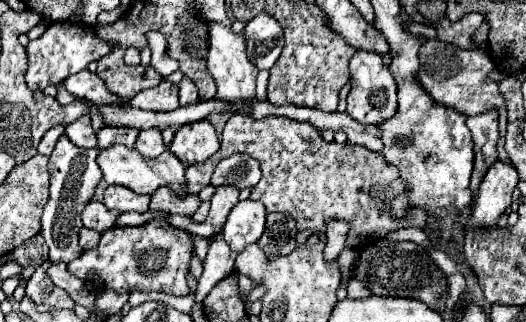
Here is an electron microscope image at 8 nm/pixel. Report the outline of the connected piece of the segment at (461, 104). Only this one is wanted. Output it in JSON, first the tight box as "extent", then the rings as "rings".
{"extent":[418,38,504,116],"rings":[[[436,38],[426,40],[424,46],[420,48],[420,72],[418,72],[420,84],[428,90],[434,102],[450,106],[466,116],[476,116],[478,112],[498,110],[504,106],[498,82],[490,78],[492,70],[494,62],[484,50],[462,50],[460,46],[440,42]]]}

